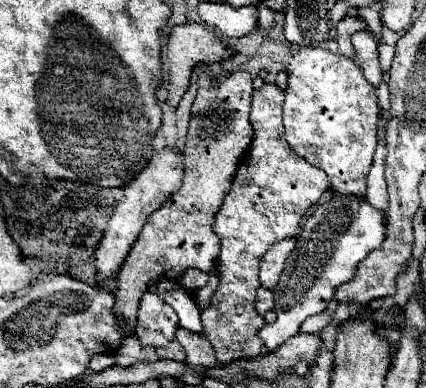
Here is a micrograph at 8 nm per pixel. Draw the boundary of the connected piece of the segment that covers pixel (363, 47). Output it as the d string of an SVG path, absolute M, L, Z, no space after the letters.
M357 31L351 35L351 43L357 53L359 67L363 71L363 77L373 85L381 85L381 65L379 65L379 53L377 43L369 31Z

